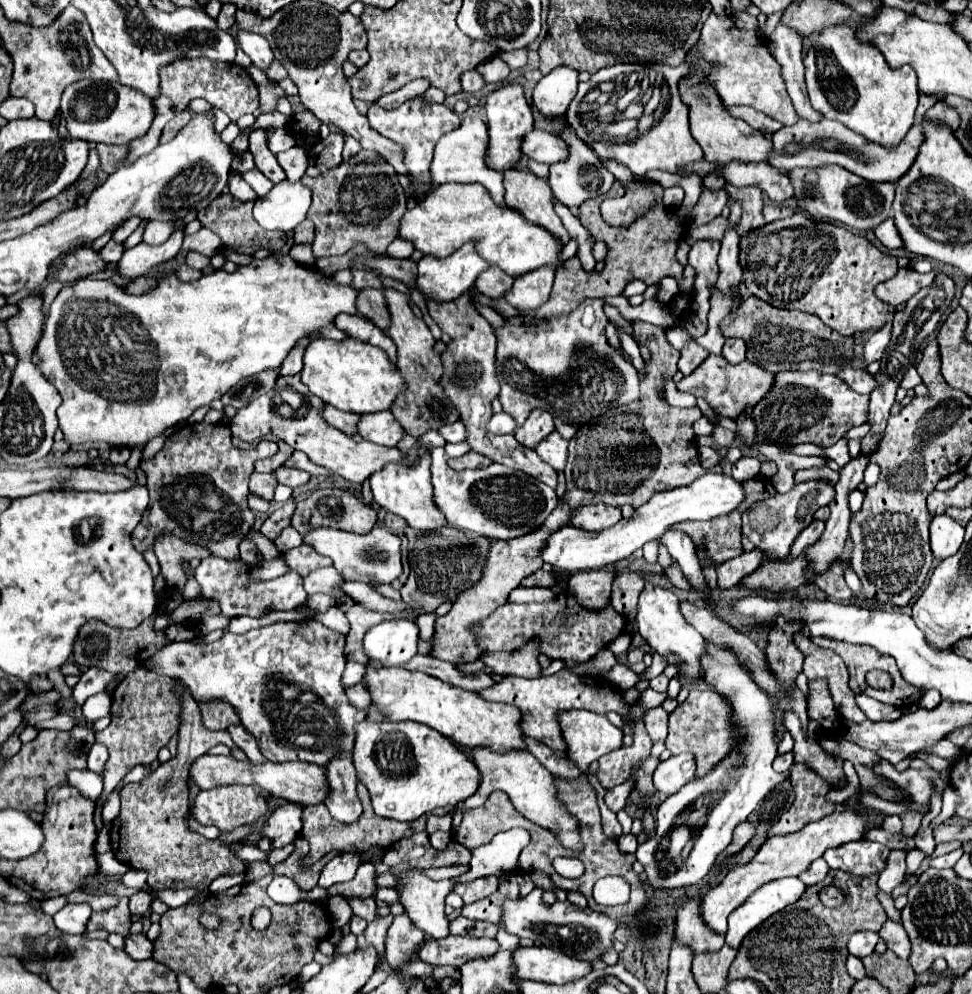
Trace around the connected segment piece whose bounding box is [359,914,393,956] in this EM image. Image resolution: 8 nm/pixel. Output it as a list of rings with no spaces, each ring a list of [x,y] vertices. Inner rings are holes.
[[[391,914],[389,916],[381,916],[381,918],[369,922],[367,928],[365,928],[365,932],[359,936],[359,946],[363,948],[363,946],[371,944],[371,946],[377,948],[379,956],[383,956],[383,944],[385,944],[387,928],[391,926],[391,922],[393,922],[393,916]]]

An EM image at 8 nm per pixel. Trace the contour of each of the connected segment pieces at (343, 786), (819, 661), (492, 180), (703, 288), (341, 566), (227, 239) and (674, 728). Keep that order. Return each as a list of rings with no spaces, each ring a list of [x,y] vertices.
[[[341,752],[325,768],[325,776],[329,782],[329,796],[325,800],[331,816],[339,822],[357,822],[363,814],[363,806],[357,798],[357,780],[355,768],[349,752]]]
[[[797,634],[795,644],[805,654],[805,664],[803,664],[805,676],[809,680],[827,678],[831,696],[833,696],[835,706],[841,712],[841,716],[851,722],[863,722],[867,716],[863,716],[863,712],[855,704],[855,694],[847,684],[849,672],[845,668],[845,662],[841,660],[841,656],[837,656],[831,650],[815,646],[805,634]]]
[[[465,116],[461,120],[461,126],[457,130],[447,132],[445,136],[439,138],[435,144],[433,152],[433,162],[431,162],[431,180],[435,186],[445,184],[445,182],[459,182],[459,184],[471,184],[477,182],[489,190],[489,196],[497,206],[505,206],[505,188],[503,188],[503,174],[491,170],[485,166],[485,146],[488,142],[488,129],[485,122],[477,116]]]
[[[697,240],[689,252],[689,264],[695,268],[695,302],[699,306],[701,320],[707,318],[709,294],[715,288],[719,266],[717,266],[719,242],[717,240]]]
[[[375,526],[367,534],[353,534],[333,528],[313,528],[303,536],[303,544],[313,546],[319,554],[329,556],[333,566],[343,576],[343,580],[357,580],[367,584],[391,584],[401,576],[401,540],[387,528]]]
[[[221,194],[203,212],[197,212],[197,220],[219,234],[225,246],[241,246],[243,252],[249,252],[251,242],[259,244],[269,238],[269,232],[253,220],[251,210],[253,202],[239,202],[231,194]]]
[[[695,688],[689,692],[687,700],[669,714],[667,748],[673,754],[681,750],[693,752],[697,758],[695,778],[699,778],[705,776],[705,772],[711,772],[711,768],[727,754],[727,748],[731,748],[731,732],[735,732],[735,728],[727,728],[727,702],[709,688]]]

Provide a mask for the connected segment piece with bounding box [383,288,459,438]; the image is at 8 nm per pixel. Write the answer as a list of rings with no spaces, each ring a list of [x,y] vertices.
[[[387,288],[383,290],[387,296],[387,304],[391,308],[391,328],[389,336],[397,346],[397,364],[399,370],[403,372],[403,378],[407,380],[407,392],[395,400],[391,406],[393,416],[403,424],[407,434],[411,436],[423,436],[427,430],[439,430],[443,424],[451,424],[459,420],[459,412],[453,406],[453,402],[445,396],[443,388],[439,386],[439,380],[443,376],[443,360],[441,354],[435,352],[435,338],[427,324],[413,314],[413,310],[407,304],[407,298],[393,290]]]

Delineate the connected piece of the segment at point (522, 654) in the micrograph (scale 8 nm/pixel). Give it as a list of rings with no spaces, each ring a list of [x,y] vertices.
[[[532,640],[513,652],[483,652],[481,660],[489,668],[493,668],[495,674],[503,674],[503,676],[515,674],[525,678],[537,678],[541,676],[538,656],[539,643]]]

